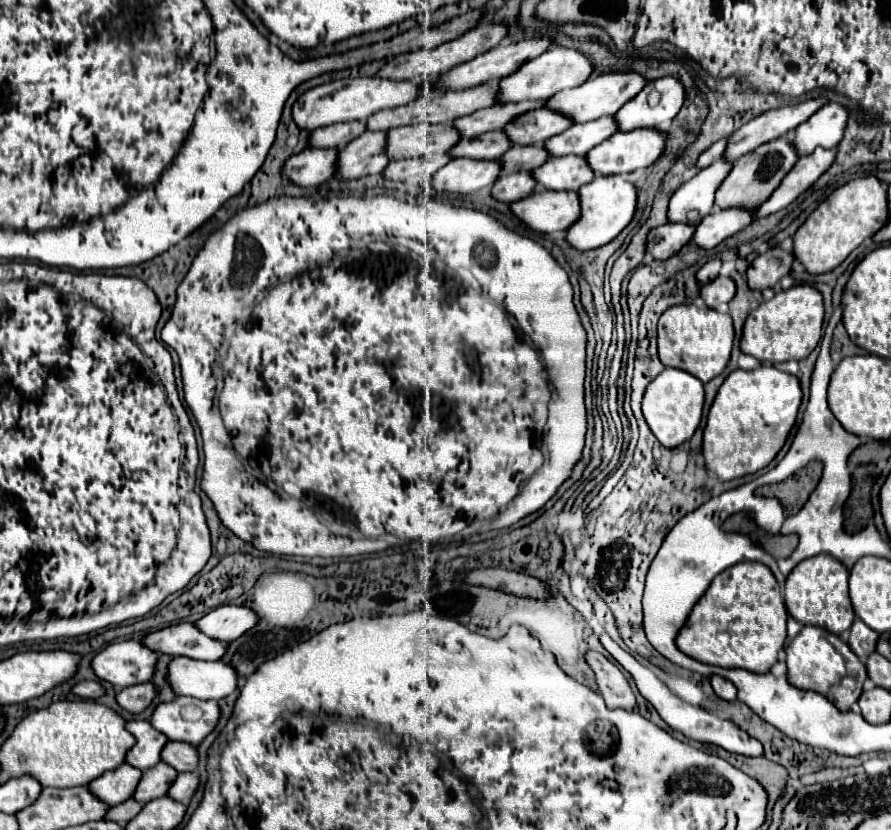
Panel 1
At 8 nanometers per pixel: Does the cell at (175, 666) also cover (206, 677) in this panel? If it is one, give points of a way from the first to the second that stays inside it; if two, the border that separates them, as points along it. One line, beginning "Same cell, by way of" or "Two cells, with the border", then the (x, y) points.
Same cell, by way of (191, 675)

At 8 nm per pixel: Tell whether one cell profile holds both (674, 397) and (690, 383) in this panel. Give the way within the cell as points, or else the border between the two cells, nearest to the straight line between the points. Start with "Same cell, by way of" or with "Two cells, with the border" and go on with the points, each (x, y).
Same cell, by way of (685, 397)

